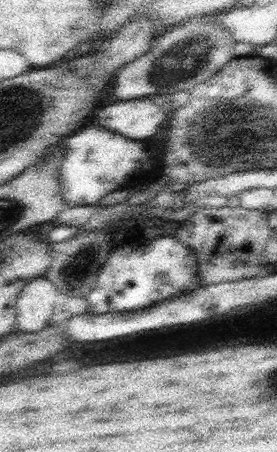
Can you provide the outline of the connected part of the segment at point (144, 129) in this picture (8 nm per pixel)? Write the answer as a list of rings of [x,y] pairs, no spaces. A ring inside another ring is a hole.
[[[134,99],[99,106],[95,112],[98,126],[132,140],[148,139],[168,123],[166,107],[156,106],[152,100]]]

